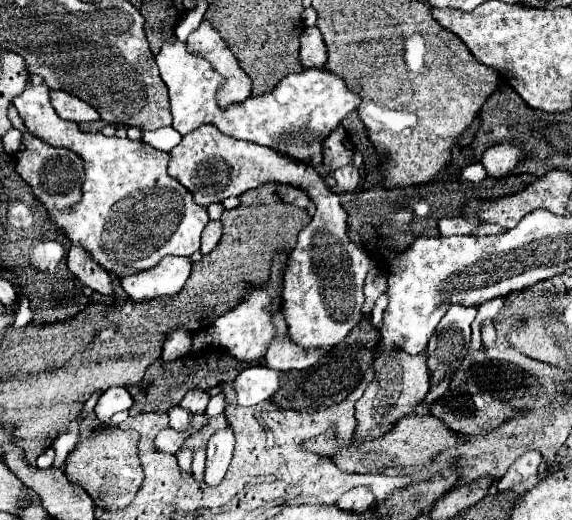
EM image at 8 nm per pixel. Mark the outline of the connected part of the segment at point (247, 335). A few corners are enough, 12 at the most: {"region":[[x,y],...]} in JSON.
{"region":[[275,255],[267,287],[253,288],[205,331],[239,361],[265,357],[275,333],[269,308],[285,272]]}

